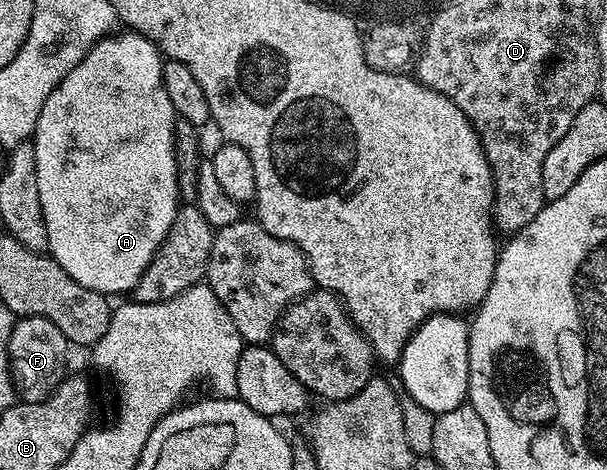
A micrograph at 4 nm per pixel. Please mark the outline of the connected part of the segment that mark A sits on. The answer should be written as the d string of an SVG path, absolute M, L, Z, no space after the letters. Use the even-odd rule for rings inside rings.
M131 30L117 31L111 38L98 41L85 54L82 62L78 62L78 66L74 66L74 70L70 70L70 74L62 78L62 82L53 90L50 98L46 98L36 123L36 130L32 133L30 143L34 146L34 174L38 174L38 202L42 202L42 218L46 218L47 255L54 257L58 266L62 266L62 270L66 270L66 274L70 274L74 282L95 292L128 294L131 293L134 286L138 286L138 278L142 278L154 254L162 246L176 217L176 209L181 203L178 190L178 170L176 169L176 122L178 117L170 102L170 94L166 94L164 61L165 57L152 40L147 40L146 37L139 36Z

